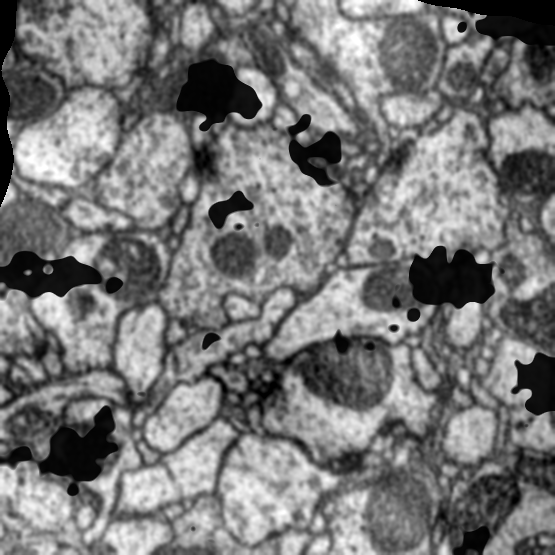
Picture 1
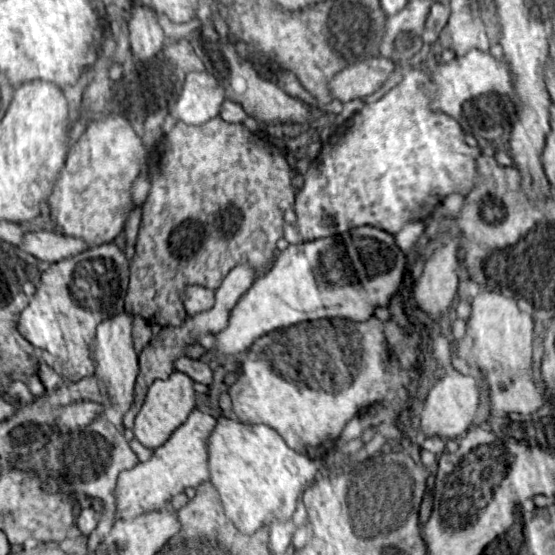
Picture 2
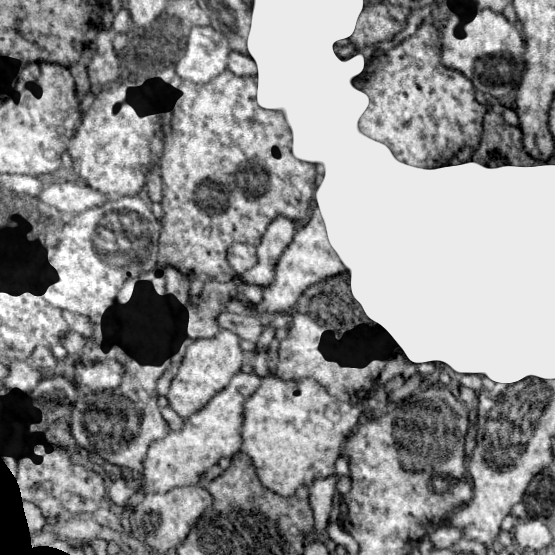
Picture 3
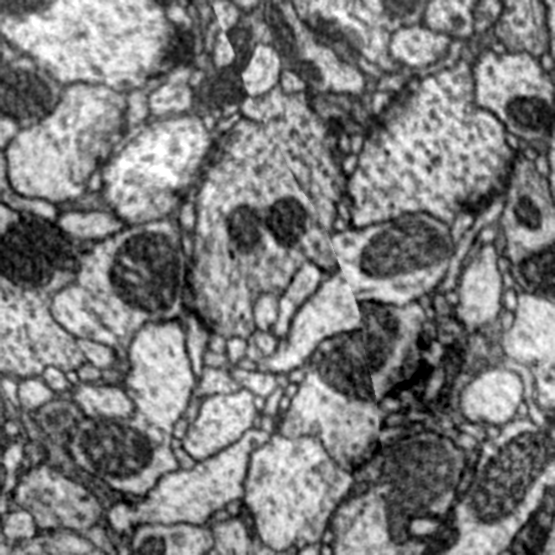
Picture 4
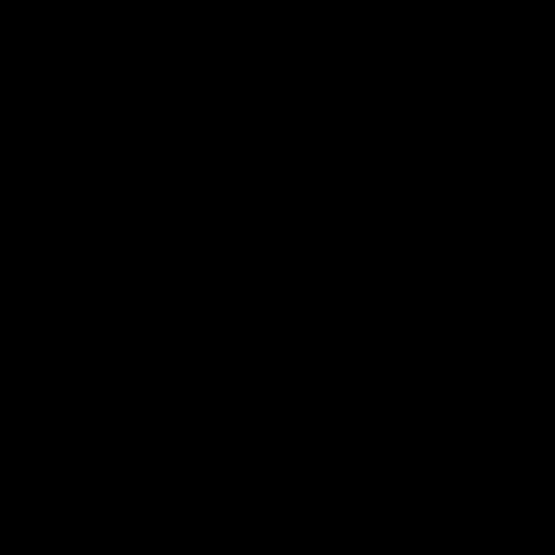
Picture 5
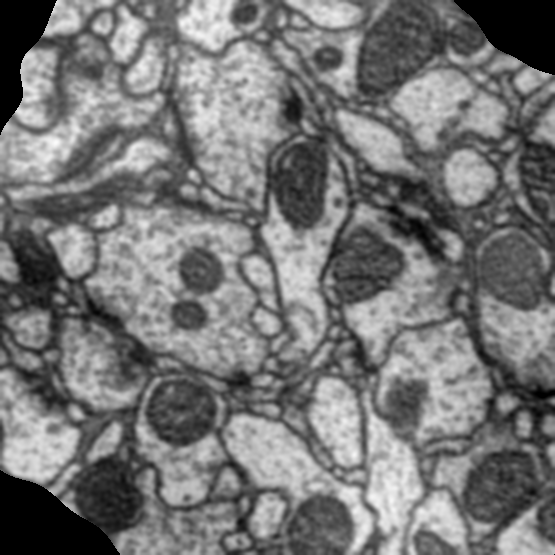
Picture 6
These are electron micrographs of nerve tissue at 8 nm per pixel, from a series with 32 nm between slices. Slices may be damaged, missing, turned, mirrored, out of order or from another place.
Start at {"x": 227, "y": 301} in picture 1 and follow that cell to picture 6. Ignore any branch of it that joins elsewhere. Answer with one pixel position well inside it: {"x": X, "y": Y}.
{"x": 267, "y": 321}

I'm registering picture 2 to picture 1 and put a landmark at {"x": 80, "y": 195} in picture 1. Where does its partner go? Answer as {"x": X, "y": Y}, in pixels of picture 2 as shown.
{"x": 39, "y": 227}

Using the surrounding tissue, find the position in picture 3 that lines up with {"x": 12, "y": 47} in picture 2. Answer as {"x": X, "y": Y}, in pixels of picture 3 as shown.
{"x": 11, "y": 34}

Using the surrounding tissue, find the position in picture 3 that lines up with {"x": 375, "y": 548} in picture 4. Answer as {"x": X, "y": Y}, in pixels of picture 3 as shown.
{"x": 389, "y": 479}

